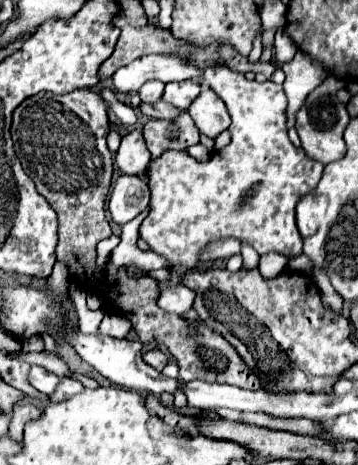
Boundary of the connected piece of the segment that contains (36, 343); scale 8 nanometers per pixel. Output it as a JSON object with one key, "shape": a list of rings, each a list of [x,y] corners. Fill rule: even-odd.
{"shape":[[[33,336],[22,341],[22,350],[24,352],[42,352],[44,350],[43,338],[41,336]]]}

